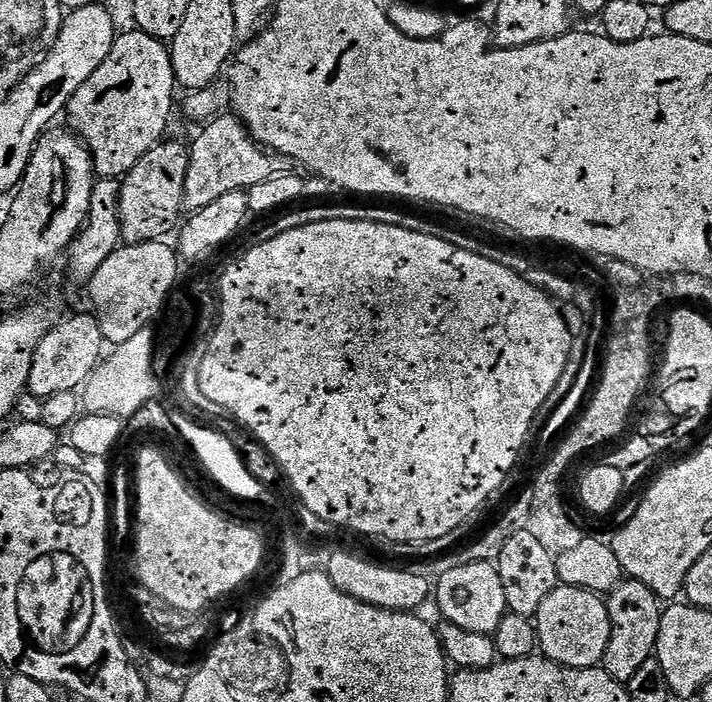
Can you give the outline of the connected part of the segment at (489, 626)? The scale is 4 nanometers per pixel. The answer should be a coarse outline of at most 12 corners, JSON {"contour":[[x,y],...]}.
{"contour":[[460,562],[434,584],[443,619],[494,634],[507,616],[495,563]]}

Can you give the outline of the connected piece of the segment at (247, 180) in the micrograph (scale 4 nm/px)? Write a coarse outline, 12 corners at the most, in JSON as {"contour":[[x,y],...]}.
{"contour":[[221,114],[190,144],[184,191],[204,208],[293,169]]}

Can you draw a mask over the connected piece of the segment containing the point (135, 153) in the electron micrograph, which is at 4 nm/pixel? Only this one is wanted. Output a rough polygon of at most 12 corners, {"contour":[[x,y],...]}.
{"contour":[[121,31],[66,117],[97,173],[165,139],[178,93],[165,41]]}

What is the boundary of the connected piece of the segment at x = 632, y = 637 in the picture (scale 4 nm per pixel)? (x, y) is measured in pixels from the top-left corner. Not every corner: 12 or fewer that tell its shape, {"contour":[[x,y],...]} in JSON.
{"contour":[[628,578],[606,603],[602,667],[626,686],[653,659],[662,601]]}

